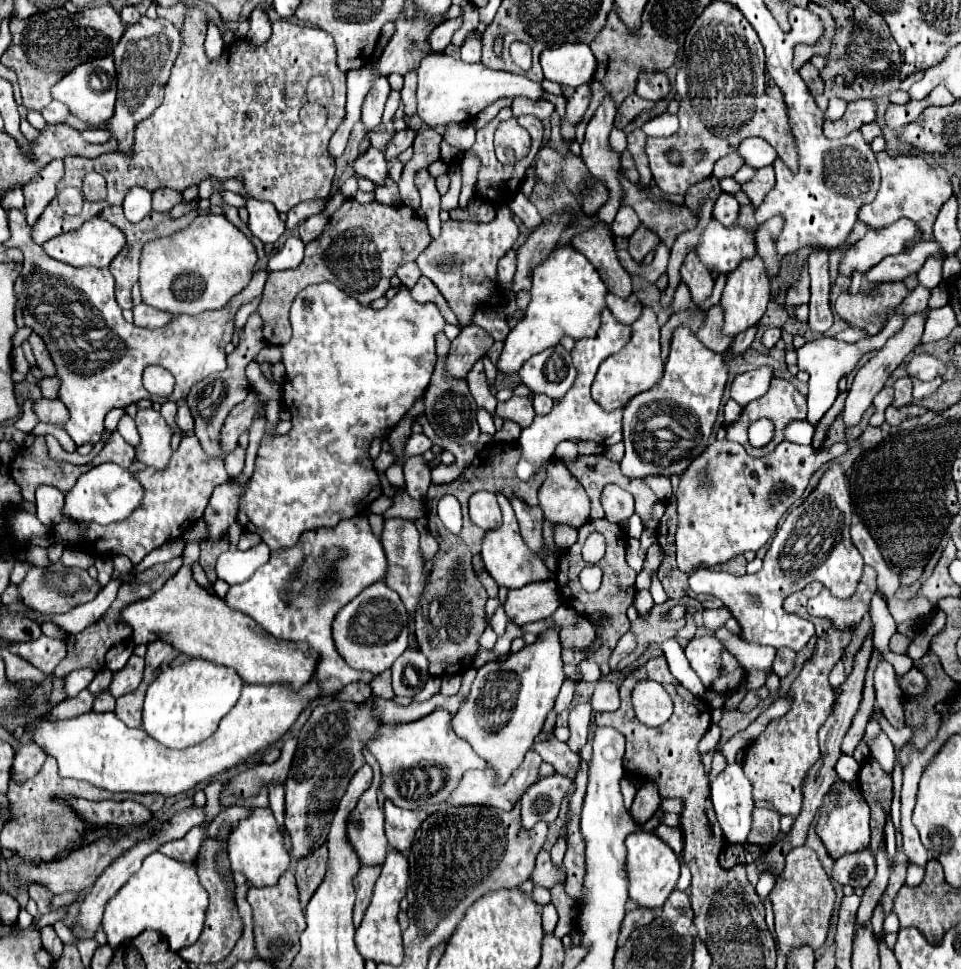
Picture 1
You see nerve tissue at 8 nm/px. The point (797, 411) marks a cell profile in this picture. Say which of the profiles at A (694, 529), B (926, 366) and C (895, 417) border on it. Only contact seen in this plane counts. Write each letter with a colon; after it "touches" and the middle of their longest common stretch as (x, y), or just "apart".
A: touches (748, 452)
B: apart
C: apart

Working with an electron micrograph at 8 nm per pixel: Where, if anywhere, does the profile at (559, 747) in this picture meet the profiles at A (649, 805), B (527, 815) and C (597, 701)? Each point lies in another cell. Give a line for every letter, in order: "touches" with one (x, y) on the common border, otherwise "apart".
A: apart
B: touches (564, 775)
C: apart

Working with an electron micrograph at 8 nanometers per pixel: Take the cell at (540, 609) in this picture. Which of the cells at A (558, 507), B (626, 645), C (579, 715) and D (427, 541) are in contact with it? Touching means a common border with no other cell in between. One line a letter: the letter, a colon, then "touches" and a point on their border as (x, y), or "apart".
A: apart
B: apart
C: apart
D: apart

